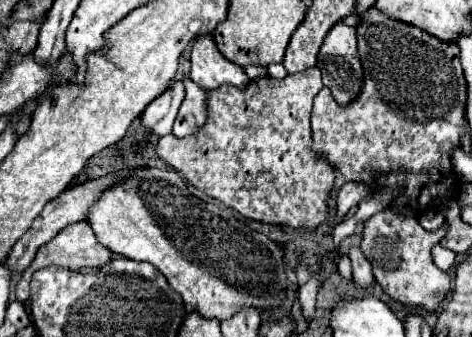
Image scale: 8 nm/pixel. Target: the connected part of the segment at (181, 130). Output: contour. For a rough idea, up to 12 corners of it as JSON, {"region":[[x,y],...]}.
{"region":[[189,76],[185,100],[173,124],[177,138],[203,126],[205,90]]}

